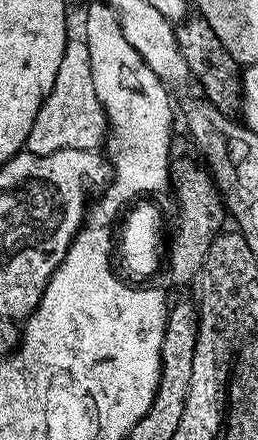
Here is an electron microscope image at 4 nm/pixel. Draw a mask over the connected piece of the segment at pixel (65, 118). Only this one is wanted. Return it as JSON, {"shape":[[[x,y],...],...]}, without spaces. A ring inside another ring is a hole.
{"shape":[[[67,37],[64,56],[60,59],[60,68],[56,71],[56,80],[42,102],[40,112],[36,112],[36,120],[32,120],[32,132],[28,132],[25,149],[40,156],[48,156],[61,150],[97,151],[107,138],[106,113],[96,96],[96,84],[92,84],[88,44],[85,37]]]}

